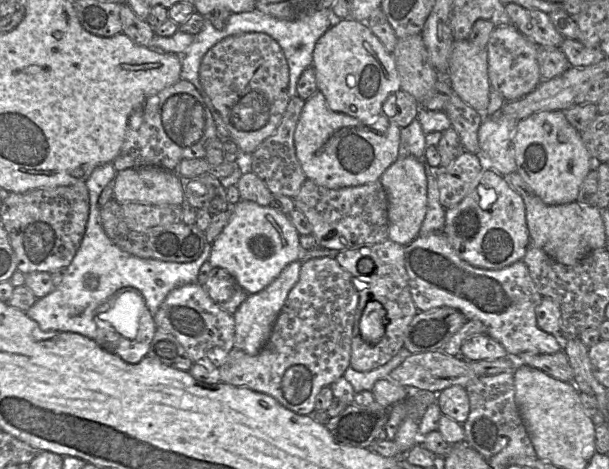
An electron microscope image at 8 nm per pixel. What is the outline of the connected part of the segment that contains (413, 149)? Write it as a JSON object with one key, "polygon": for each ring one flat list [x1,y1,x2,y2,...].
{"polygon":[[414,119,400,130,398,158,414,156,422,161,426,146,437,146,441,137,442,133,438,131,425,134,418,119]]}

